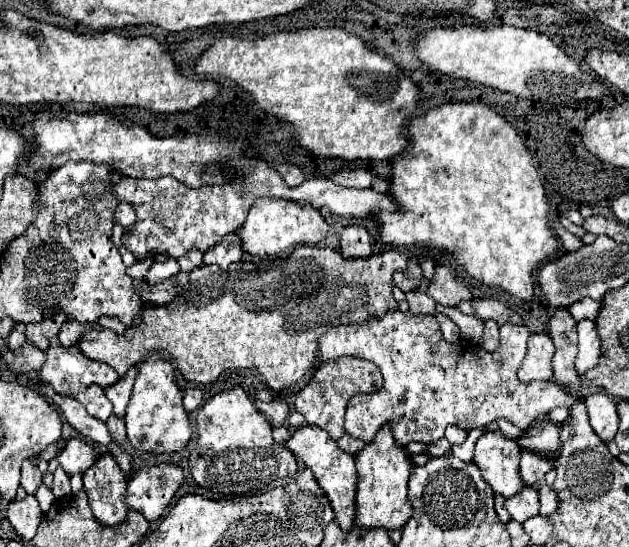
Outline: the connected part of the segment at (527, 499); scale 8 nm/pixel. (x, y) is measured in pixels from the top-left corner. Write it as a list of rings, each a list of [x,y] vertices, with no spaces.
[[[527,486],[523,492],[519,492],[519,494],[515,494],[513,498],[507,498],[507,500],[505,500],[505,508],[507,508],[507,512],[511,514],[511,518],[517,520],[517,522],[521,522],[521,524],[523,524],[527,518],[539,514],[539,506],[541,506],[541,502],[539,502],[539,492],[537,492],[537,488],[533,488],[533,486]]]

